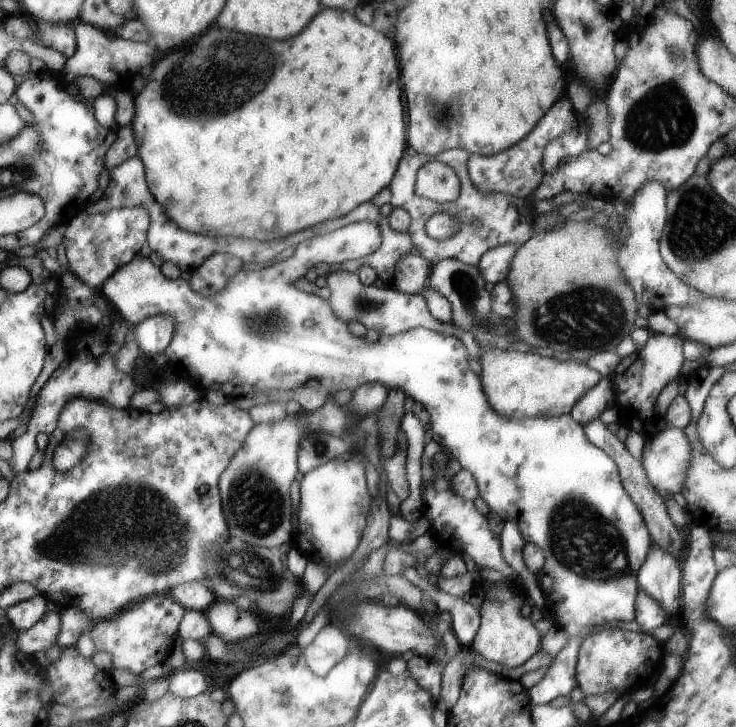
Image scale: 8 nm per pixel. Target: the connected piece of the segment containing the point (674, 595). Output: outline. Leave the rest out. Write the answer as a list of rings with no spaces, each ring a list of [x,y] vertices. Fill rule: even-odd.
[[[650,543],[648,554],[637,574],[637,583],[640,589],[644,589],[662,605],[668,621],[672,620],[680,602],[683,602],[683,588],[680,588],[683,584],[680,584],[680,578],[683,578],[683,570],[680,570],[680,564],[674,555],[658,543]]]

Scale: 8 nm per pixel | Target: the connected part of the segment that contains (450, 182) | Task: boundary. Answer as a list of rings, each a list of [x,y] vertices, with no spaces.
[[[430,161],[416,175],[415,191],[421,196],[454,200],[461,191],[461,180],[445,162]]]

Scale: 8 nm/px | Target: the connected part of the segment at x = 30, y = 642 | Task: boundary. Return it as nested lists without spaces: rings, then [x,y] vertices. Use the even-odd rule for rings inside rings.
[[[46,611],[34,626],[31,626],[28,630],[18,632],[17,647],[33,658],[36,652],[44,652],[50,646],[57,644],[60,634],[60,612]]]

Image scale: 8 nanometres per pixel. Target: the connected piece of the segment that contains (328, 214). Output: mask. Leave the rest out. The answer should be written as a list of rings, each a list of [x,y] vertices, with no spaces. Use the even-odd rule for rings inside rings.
[[[324,6],[306,26],[306,32],[300,32],[298,36],[286,40],[286,44],[280,44],[280,40],[268,40],[268,50],[272,50],[270,56],[274,64],[278,52],[278,68],[266,66],[266,38],[255,38],[250,34],[212,27],[207,28],[194,44],[182,45],[164,56],[160,55],[159,60],[151,66],[151,74],[146,78],[146,85],[140,92],[131,94],[135,113],[130,126],[135,134],[138,156],[146,169],[148,186],[167,218],[191,233],[213,237],[242,236],[247,239],[269,241],[284,239],[286,235],[292,235],[325,220],[340,218],[363,202],[372,200],[392,182],[406,148],[404,104],[402,104],[402,92],[396,84],[400,68],[394,44],[395,42],[388,38],[388,34],[378,31],[374,26],[364,24],[354,16],[353,12]],[[334,66],[336,66],[336,102],[334,102]],[[260,82],[262,88],[250,96],[250,84],[260,84]],[[262,216],[268,218],[266,225],[258,222]],[[244,220],[248,226],[246,236],[244,236]]]

